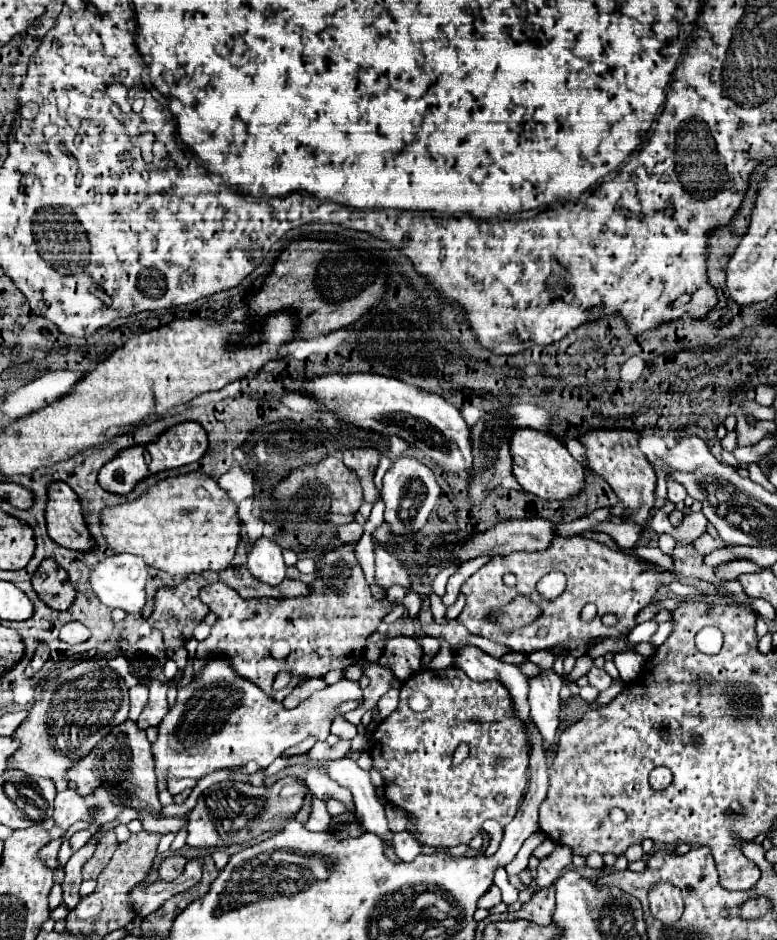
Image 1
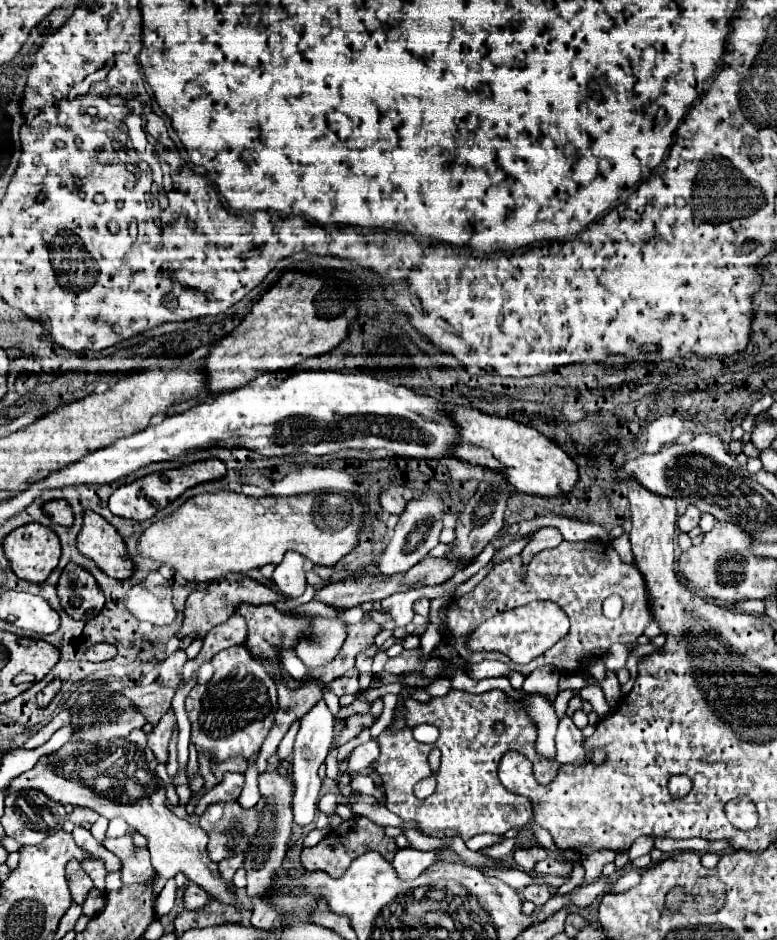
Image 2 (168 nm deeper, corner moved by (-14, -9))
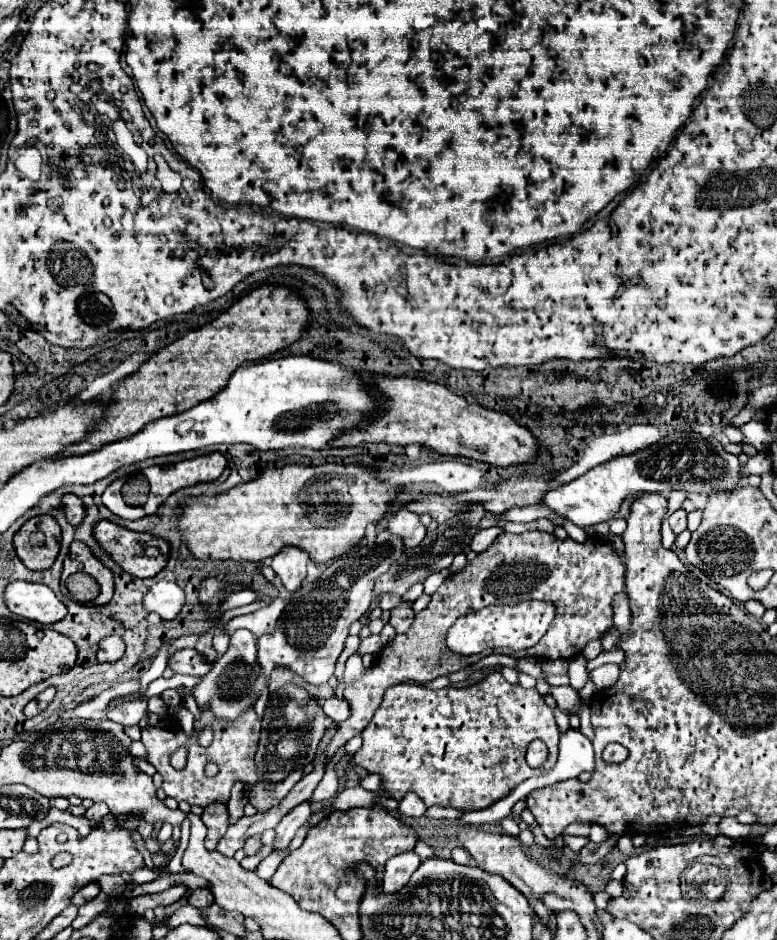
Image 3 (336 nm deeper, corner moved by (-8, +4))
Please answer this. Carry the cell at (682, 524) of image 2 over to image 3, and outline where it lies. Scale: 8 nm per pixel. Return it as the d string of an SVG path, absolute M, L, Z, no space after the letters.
M684 509L674 511L674 513L668 517L668 523L670 523L674 535L680 535L680 533L686 529L686 511L684 511Z

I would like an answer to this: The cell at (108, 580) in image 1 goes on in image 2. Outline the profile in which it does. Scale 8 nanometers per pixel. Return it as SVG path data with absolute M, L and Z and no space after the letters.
M158 570L128 588L128 594L124 594L124 606L134 618L152 622L154 626L170 624L176 618L170 582Z

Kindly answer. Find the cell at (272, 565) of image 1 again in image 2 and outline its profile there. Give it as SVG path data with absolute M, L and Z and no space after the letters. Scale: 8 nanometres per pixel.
M296 552L284 554L284 560L276 566L272 574L274 586L286 594L286 596L302 596L306 588L306 576L304 576L304 556Z

